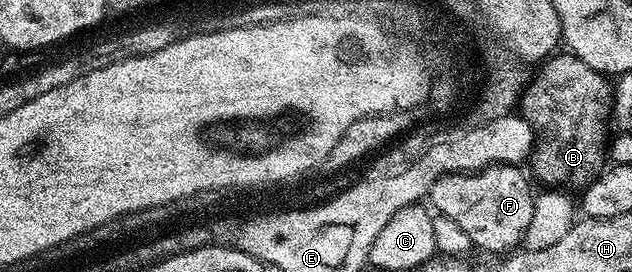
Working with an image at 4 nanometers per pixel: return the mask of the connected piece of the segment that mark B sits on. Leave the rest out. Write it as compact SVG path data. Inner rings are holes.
M551 54L539 66L543 67L538 72L533 72L526 90L521 95L520 114L536 132L536 142L528 160L528 167L532 175L534 170L533 178L546 183L542 185L547 188L558 189L566 185L562 183L571 183L572 186L578 187L577 189L582 189L604 170L602 155L604 159L604 148L608 143L606 118L611 118L612 115L612 83L607 76L584 65L584 61L580 61L574 55L558 54Z

